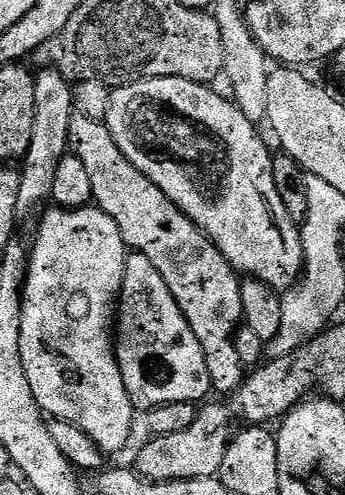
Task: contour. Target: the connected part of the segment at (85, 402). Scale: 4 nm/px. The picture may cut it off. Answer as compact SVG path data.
M98 206L51 208L39 222L39 235L35 247L30 247L27 280L23 283L21 364L25 364L25 376L29 376L29 388L33 388L39 409L52 419L81 428L105 452L119 450L130 440L137 413L121 376L113 337L128 253L113 216Z

